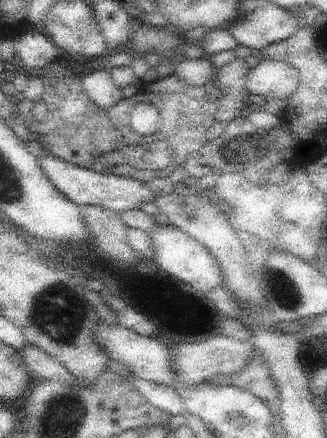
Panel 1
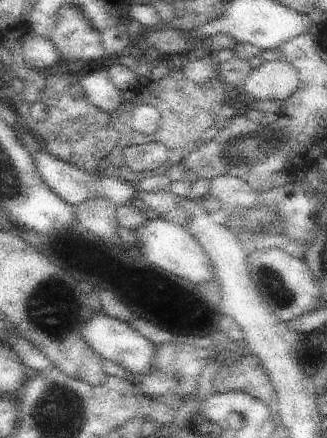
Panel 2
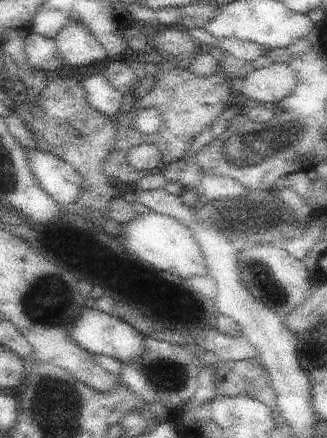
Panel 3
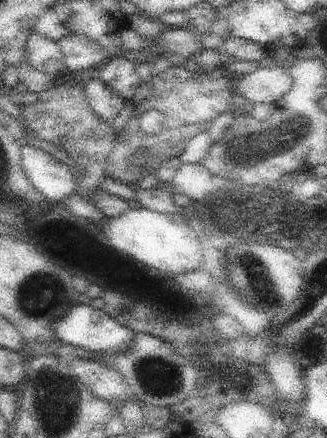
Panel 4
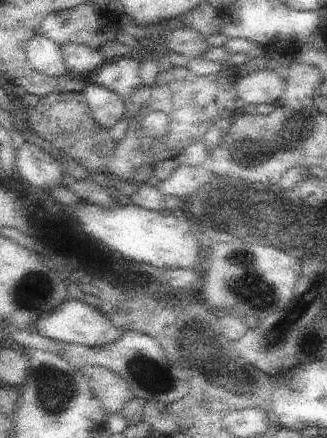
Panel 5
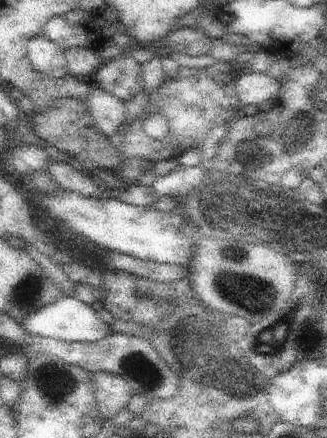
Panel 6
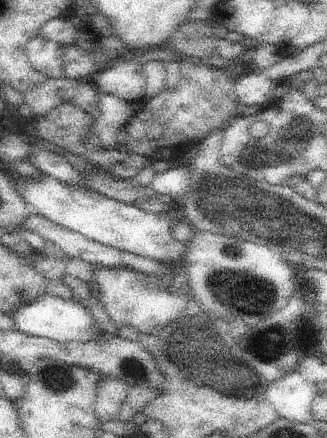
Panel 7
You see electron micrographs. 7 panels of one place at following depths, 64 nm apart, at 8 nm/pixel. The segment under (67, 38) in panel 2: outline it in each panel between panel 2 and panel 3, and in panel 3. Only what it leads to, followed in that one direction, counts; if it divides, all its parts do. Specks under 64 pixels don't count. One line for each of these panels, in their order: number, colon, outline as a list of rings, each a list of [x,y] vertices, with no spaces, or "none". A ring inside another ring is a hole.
3: [[[69,24],[57,36],[57,50],[65,66],[89,66],[107,58],[105,48],[91,36],[91,32],[77,24]]]

